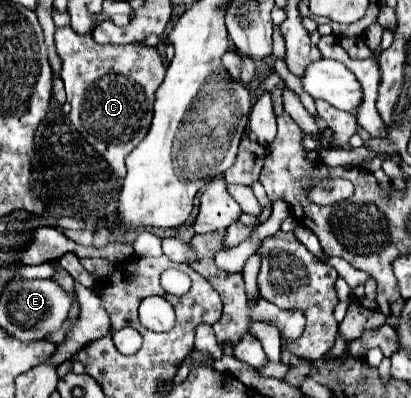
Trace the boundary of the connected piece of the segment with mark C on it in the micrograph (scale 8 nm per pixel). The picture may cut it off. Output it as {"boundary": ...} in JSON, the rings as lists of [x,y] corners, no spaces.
{"boundary":[[[72,27],[56,29],[54,45],[62,59],[58,77],[64,81],[68,103],[72,105],[72,125],[112,165],[114,173],[124,177],[124,159],[146,137],[152,123],[154,93],[166,75],[160,53],[138,43],[100,45],[94,43],[92,35],[78,35]]]}

